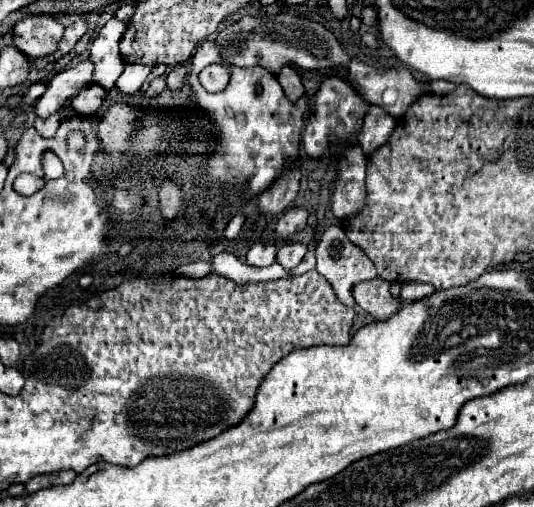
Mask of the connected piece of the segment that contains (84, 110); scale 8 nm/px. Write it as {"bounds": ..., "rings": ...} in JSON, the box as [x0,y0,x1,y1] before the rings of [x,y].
{"bounds":[72,86,102,114],"rings":[[[86,86],[80,96],[72,100],[72,108],[80,114],[94,114],[102,106],[102,86]]]}

